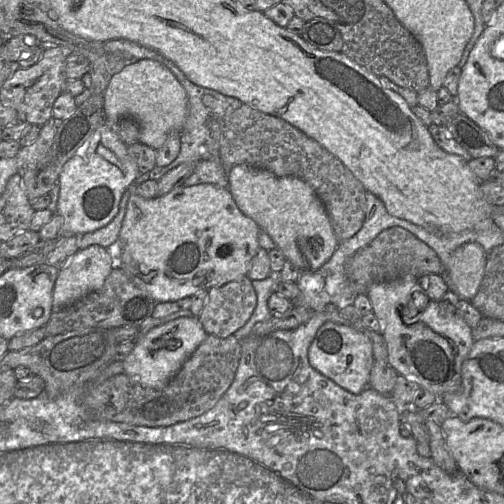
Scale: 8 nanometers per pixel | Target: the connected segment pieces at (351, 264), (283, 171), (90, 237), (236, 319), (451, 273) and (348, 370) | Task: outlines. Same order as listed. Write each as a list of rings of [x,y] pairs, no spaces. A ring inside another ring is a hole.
[[[392,227],[378,234],[371,243],[355,252],[345,266],[346,275],[356,295],[366,294],[370,286],[405,275],[420,278],[444,273],[442,263],[433,249],[401,227]]]
[[[242,104],[223,117],[208,117],[212,137],[219,141],[226,173],[235,165],[264,169],[280,177],[297,177],[312,187],[323,202],[338,244],[354,236],[365,220],[364,185],[333,154],[288,122]]]
[[[132,183],[122,195],[119,211],[117,215],[104,227],[78,237],[79,250],[83,250],[91,245],[99,245],[105,249],[115,250],[122,223],[126,214],[126,207],[130,195],[133,194],[135,184]]]
[[[244,276],[207,290],[207,301],[198,317],[209,335],[226,338],[250,319],[257,306],[252,280]]]
[[[466,243],[450,258],[446,283],[461,300],[471,301],[481,286],[488,254],[478,243]]]
[[[325,322],[318,329],[308,350],[308,360],[315,370],[352,394],[359,394],[368,387],[375,362],[372,343],[365,334],[334,322]]]

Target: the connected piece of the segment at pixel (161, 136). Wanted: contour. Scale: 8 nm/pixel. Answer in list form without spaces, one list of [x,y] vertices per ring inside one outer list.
[[[141,59],[112,76],[104,92],[104,121],[131,118],[139,126],[139,142],[158,150],[170,135],[180,134],[188,112],[188,97],[182,84],[162,63]]]

